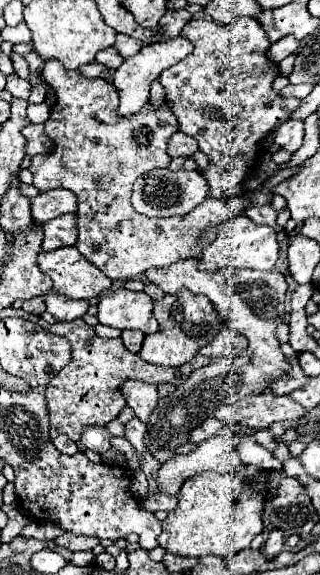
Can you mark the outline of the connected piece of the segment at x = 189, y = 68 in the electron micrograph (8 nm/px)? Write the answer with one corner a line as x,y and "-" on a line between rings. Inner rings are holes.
192,19
180,35
194,43
194,51
168,67
160,83
178,117
180,131
192,135
208,157
208,167
202,171
210,187
208,197
242,195
248,171
258,159
258,143
290,119
300,99
282,99
272,89
278,67
266,57
270,41
258,21
236,21
224,29
214,21

